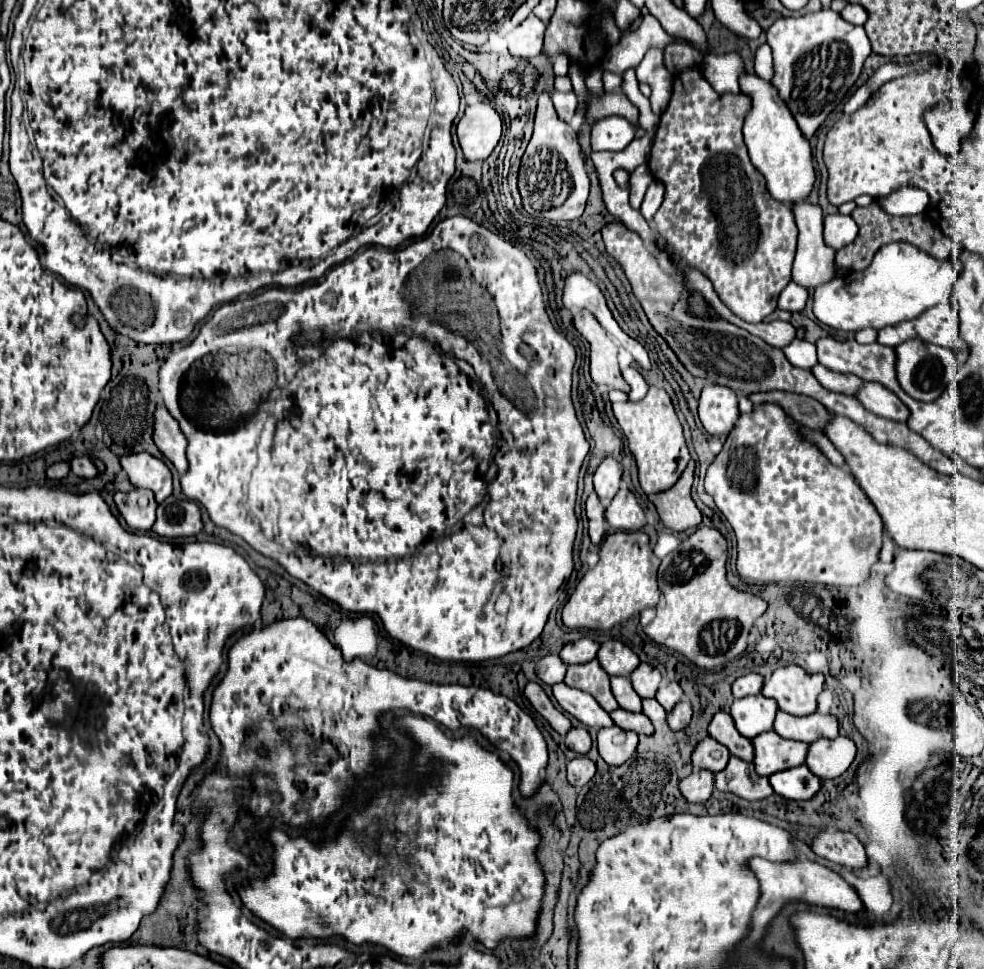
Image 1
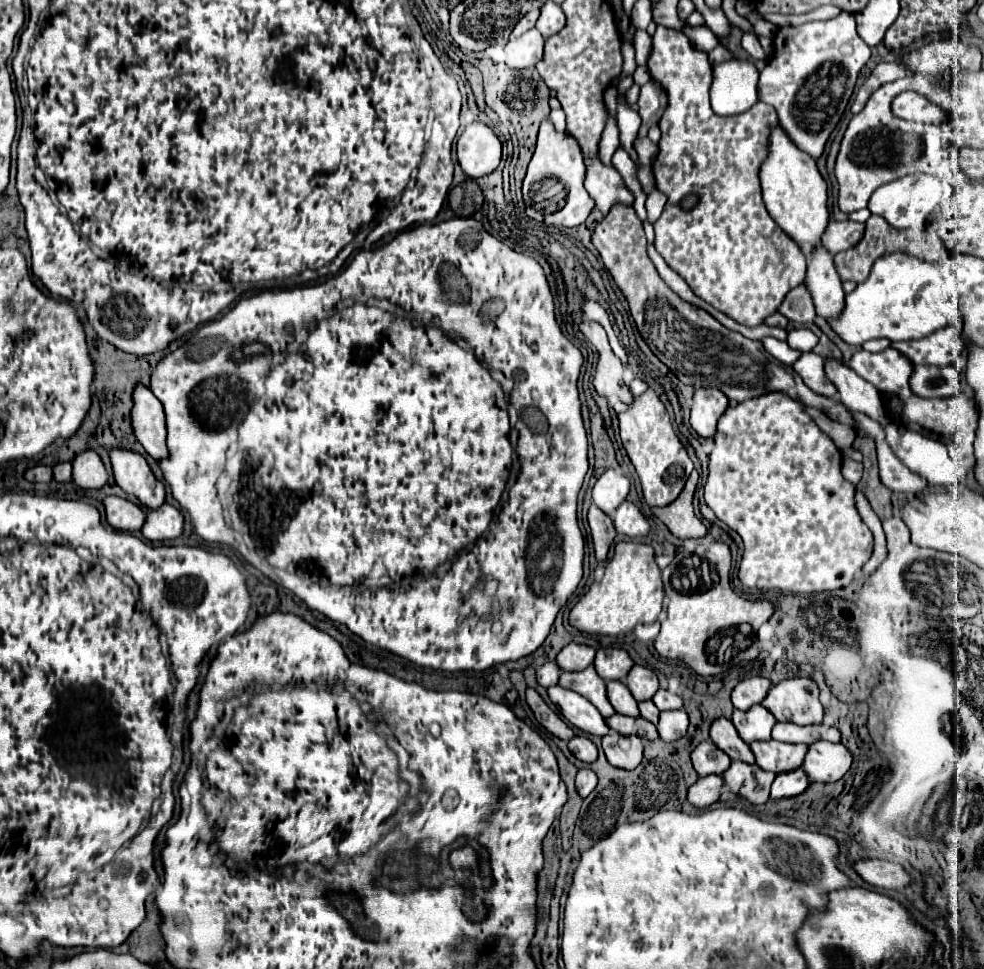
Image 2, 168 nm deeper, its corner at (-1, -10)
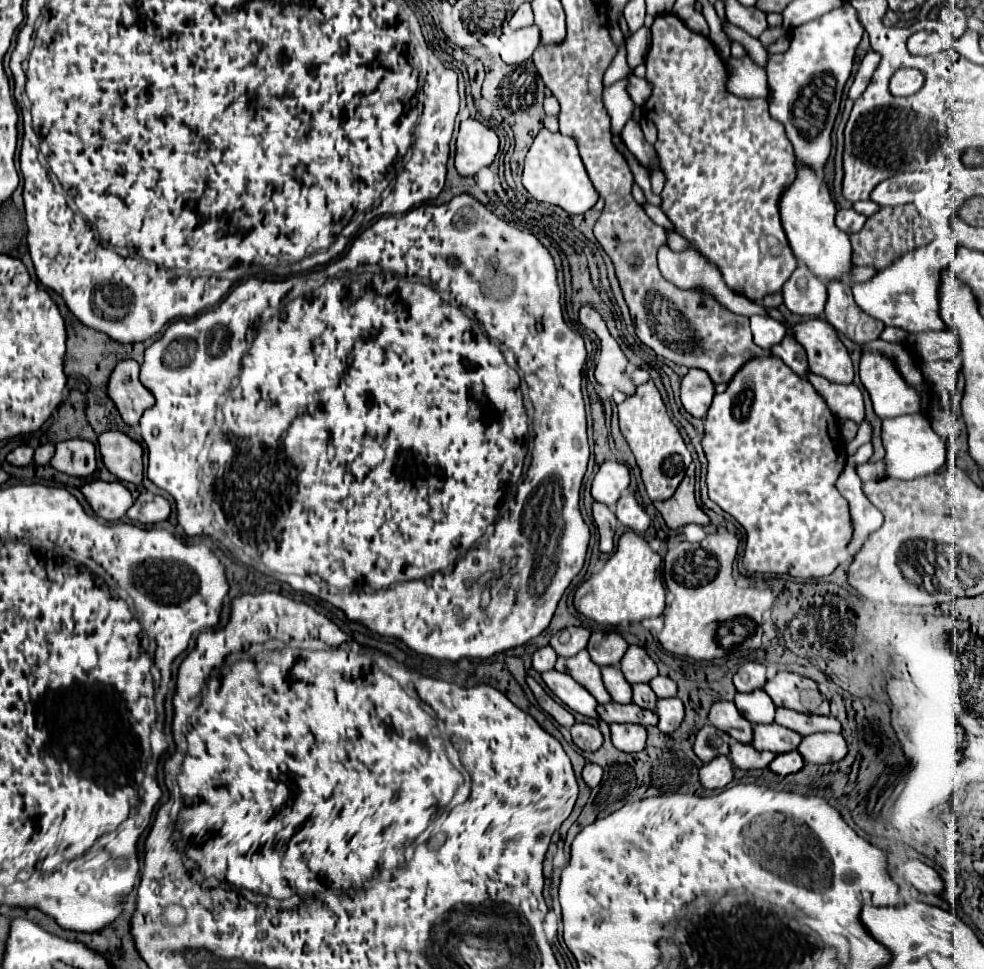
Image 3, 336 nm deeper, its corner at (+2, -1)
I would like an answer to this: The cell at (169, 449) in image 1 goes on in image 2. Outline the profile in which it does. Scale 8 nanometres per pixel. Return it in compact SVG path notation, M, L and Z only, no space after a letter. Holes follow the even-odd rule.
M137 387L133 393L133 429L135 437L143 449L157 461L169 457L167 431L165 431L165 413L161 401L147 389Z

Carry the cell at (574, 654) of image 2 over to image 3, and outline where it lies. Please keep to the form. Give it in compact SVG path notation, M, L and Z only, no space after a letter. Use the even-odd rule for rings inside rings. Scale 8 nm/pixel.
M568 626L552 636L550 646L556 650L558 656L574 656L586 648L588 638L590 638L590 630L586 630L582 626L578 626L578 628Z

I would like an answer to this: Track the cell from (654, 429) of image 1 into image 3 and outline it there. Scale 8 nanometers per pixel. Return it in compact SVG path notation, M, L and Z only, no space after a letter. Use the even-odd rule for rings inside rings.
M648 380L646 384L638 386L634 396L628 396L622 404L618 404L618 414L620 414L620 430L636 456L650 500L668 500L682 482L686 468L692 464L692 456L678 428L670 430L672 420L666 414L666 406L654 382Z

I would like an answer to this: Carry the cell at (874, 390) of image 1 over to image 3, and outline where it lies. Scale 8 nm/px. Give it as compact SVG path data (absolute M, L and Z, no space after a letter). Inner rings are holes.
M804 320L800 324L794 324L792 330L794 338L804 346L808 354L808 366L814 374L824 376L830 382L852 382L852 360L828 320Z

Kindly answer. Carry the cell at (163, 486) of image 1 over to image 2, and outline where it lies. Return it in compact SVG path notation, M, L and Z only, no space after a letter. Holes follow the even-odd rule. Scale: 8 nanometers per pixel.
M113 449L111 465L117 485L125 493L135 495L147 509L157 509L165 503L165 485L157 481L143 455L133 451Z

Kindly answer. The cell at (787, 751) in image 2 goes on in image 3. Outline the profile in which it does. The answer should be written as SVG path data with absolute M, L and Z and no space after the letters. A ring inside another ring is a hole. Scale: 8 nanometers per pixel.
M772 722L772 724L754 726L752 746L756 750L770 750L774 754L782 754L782 752L790 752L790 750L798 748L800 740L802 740L802 736L798 732Z

